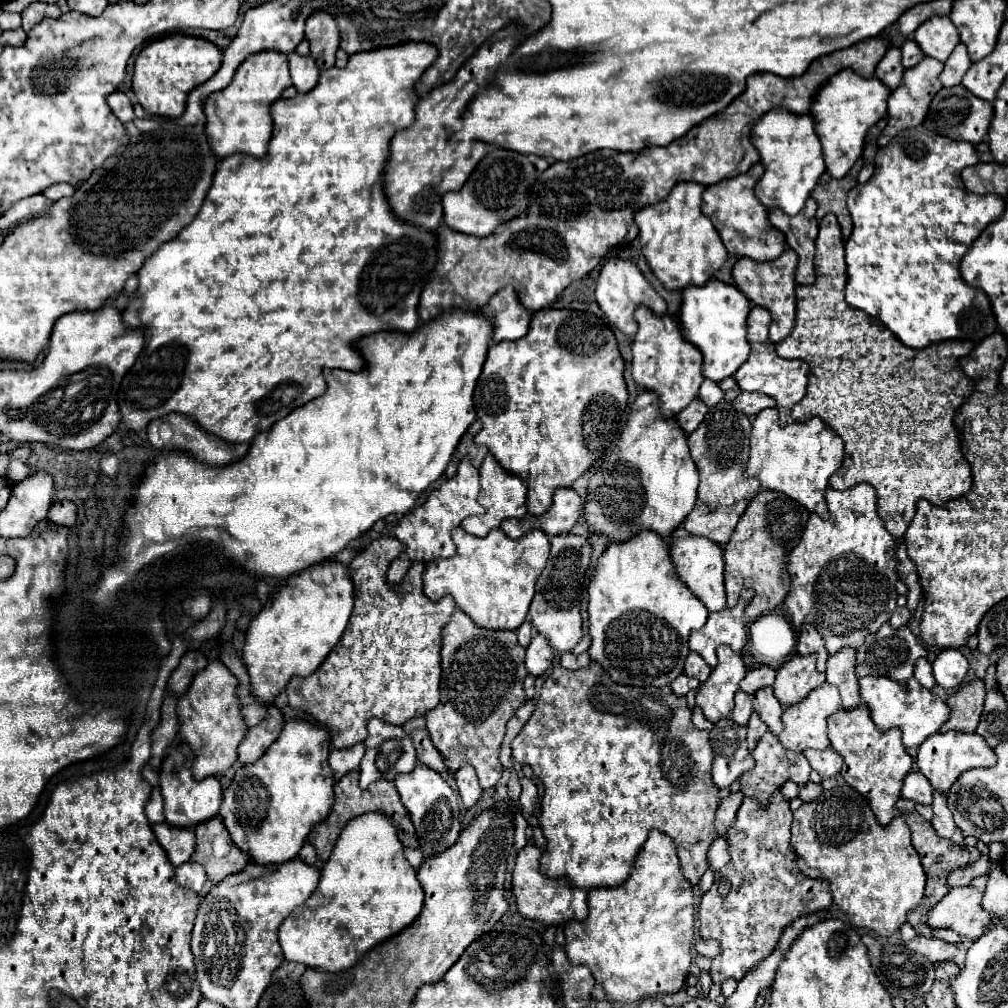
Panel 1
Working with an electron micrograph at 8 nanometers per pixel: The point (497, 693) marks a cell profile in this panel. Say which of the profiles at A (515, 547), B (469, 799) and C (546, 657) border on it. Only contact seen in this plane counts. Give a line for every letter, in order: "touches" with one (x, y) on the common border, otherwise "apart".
A: touches (482, 626)
B: touches (474, 773)
C: touches (524, 661)

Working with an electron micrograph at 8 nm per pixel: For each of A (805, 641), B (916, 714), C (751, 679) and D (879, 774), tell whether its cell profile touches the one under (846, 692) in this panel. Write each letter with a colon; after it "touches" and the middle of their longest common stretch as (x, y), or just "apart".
A: touches (825, 663)
B: touches (858, 690)
C: apart
D: touches (851, 708)

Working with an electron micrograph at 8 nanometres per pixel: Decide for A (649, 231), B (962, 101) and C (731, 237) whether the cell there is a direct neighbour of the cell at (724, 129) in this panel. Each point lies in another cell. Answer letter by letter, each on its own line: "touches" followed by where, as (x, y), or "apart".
A: touches (661, 201)
B: apart
C: touches (732, 176)

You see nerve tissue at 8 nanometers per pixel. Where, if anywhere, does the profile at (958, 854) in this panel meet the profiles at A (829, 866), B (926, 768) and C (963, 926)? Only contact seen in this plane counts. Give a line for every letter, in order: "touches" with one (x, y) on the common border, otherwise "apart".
A: touches (920, 863)
B: apart
C: touches (929, 910)

